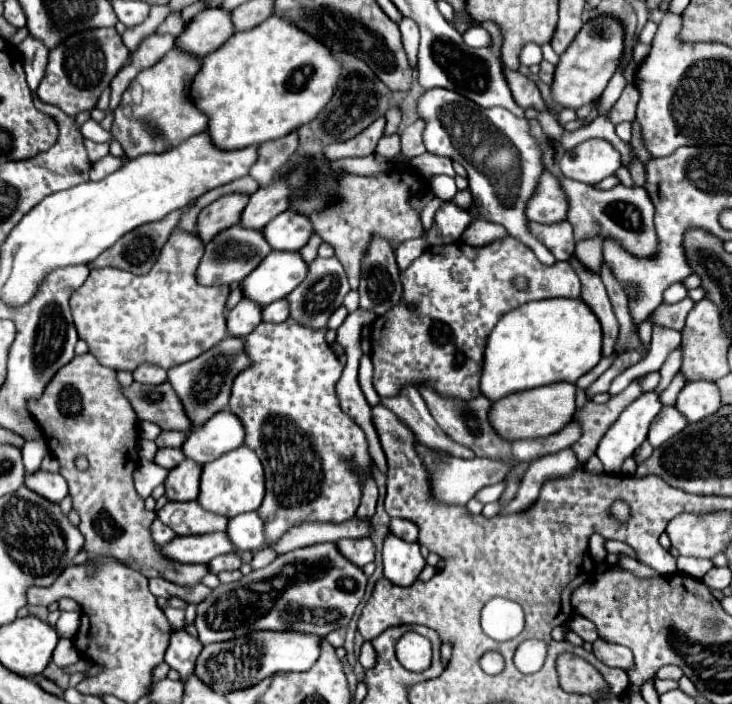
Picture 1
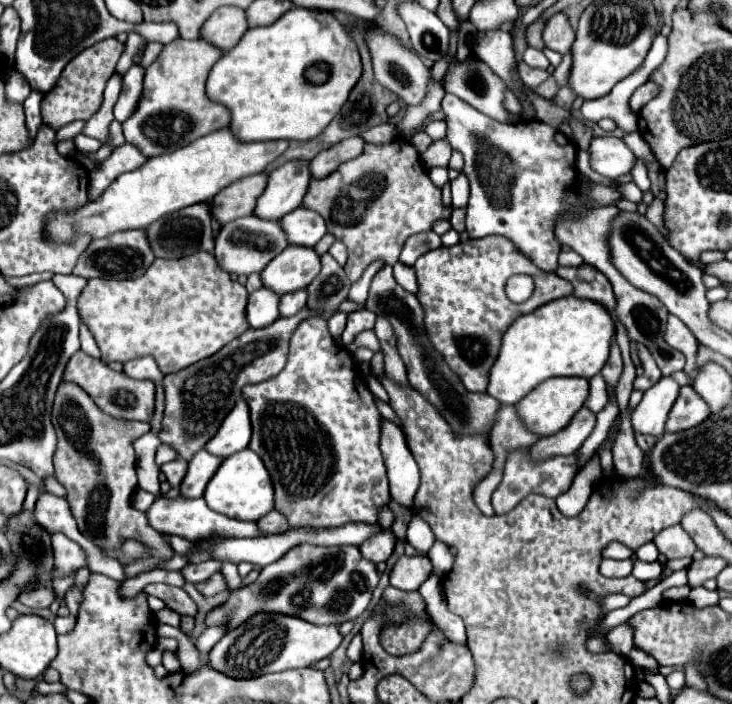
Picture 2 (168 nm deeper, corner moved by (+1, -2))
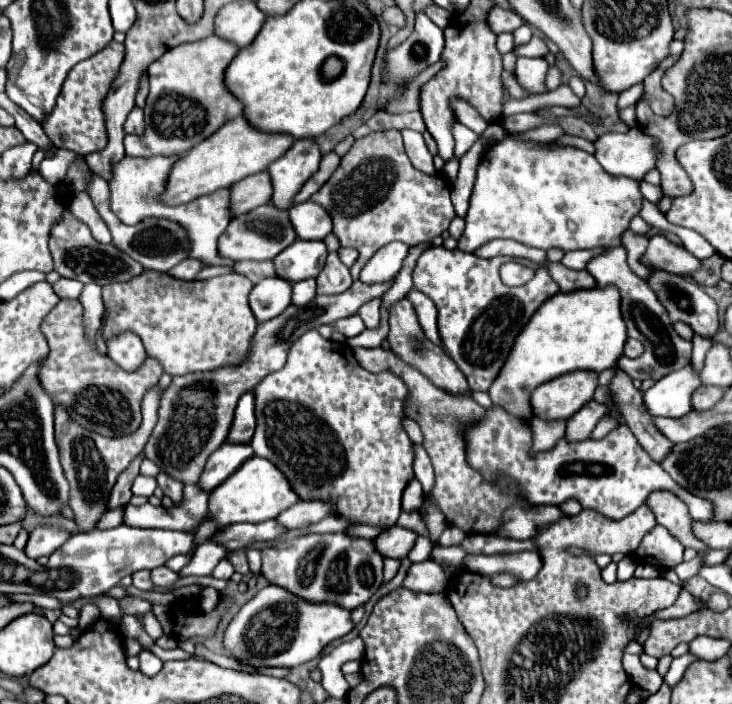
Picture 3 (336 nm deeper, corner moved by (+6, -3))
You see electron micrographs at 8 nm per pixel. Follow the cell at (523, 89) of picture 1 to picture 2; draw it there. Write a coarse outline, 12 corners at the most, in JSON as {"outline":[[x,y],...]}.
{"outline":[[519,62],[519,76],[527,88],[537,88],[547,76],[547,70],[529,68]]}

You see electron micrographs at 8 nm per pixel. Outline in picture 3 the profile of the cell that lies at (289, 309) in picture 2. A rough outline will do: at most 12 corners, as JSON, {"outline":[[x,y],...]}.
{"outline":[[316,279],[294,283],[294,305],[316,297]]}

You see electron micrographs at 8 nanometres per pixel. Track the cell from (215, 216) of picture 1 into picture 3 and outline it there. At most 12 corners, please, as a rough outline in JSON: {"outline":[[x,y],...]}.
{"outline":[[268,171],[250,175],[232,191],[232,213],[244,215],[270,203]]}

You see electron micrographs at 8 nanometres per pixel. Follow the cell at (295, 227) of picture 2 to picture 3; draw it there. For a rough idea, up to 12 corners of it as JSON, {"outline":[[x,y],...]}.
{"outline":[[314,201],[290,207],[300,239],[332,233],[330,215]]}

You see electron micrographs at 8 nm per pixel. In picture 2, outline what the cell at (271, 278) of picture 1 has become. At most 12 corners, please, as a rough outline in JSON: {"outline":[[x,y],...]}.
{"outline":[[287,246],[261,282],[277,296],[305,288],[319,270],[313,248]]}

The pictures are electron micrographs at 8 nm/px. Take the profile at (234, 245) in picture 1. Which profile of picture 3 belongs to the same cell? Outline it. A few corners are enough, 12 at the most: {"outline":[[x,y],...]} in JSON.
{"outline":[[256,207],[220,235],[232,261],[274,259],[296,241],[288,209]]}

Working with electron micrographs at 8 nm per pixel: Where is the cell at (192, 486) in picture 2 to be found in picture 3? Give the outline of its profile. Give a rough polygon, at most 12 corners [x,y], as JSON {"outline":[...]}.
{"outline":[[224,443],[208,457],[200,489],[214,491],[250,457],[250,443]]}

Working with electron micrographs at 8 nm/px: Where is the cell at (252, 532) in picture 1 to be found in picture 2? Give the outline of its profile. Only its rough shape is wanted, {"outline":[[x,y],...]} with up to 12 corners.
{"outline":[[277,510],[265,514],[255,524],[263,536],[285,532],[285,516]]}

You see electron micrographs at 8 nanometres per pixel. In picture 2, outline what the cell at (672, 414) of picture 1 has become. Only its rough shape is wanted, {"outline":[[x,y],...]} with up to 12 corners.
{"outline":[[683,386],[665,432],[689,430],[709,416],[707,404]]}

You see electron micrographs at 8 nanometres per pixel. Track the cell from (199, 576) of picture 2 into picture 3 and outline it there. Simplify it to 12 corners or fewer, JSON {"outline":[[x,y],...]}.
{"outline":[[168,567],[152,569],[154,587],[170,587],[178,573]]}

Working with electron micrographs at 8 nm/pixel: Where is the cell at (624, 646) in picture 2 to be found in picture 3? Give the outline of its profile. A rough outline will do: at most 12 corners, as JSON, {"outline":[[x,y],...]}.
{"outline":[[681,591],[678,601],[654,613],[656,619],[684,617],[700,611],[694,595]]}

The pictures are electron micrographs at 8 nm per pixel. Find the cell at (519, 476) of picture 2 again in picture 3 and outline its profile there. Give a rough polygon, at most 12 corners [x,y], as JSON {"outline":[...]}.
{"outline":[[494,405],[464,429],[466,459],[530,505],[576,499],[618,521],[680,489],[624,423],[530,457],[530,423]]}

